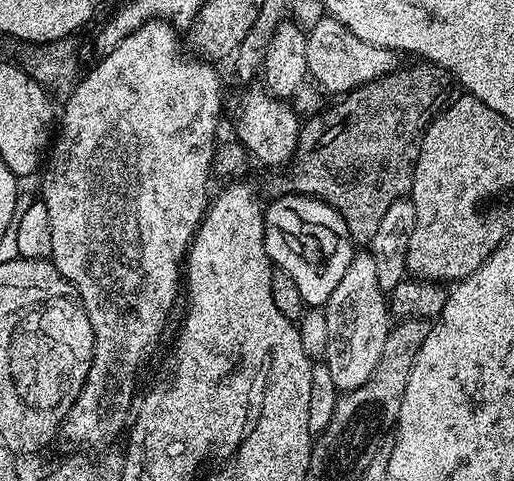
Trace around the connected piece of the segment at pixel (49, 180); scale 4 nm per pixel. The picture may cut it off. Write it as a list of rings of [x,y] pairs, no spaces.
[[[150,20],[147,24],[141,25],[139,29],[133,30],[132,33],[128,34],[123,42],[118,43],[118,45],[114,47],[112,53],[107,53],[102,56],[98,61],[100,64],[97,65],[87,77],[84,75],[82,79],[80,79],[78,83],[72,87],[69,95],[66,97],[66,100],[68,99],[67,105],[64,106],[63,112],[61,108],[61,119],[57,124],[57,135],[54,137],[53,143],[49,149],[49,155],[45,160],[45,167],[41,172],[41,177],[43,176],[43,196],[41,196],[41,203],[45,206],[45,210],[49,210],[49,226],[53,226],[53,246],[51,247],[49,259],[51,263],[54,264],[55,269],[57,269],[59,273],[61,273],[61,275],[63,275],[72,286],[74,286],[76,297],[87,312],[89,326],[93,326],[93,358],[91,359],[91,365],[89,366],[89,374],[85,378],[85,386],[81,390],[81,394],[71,404],[69,414],[65,417],[61,425],[61,436],[64,436],[64,438],[67,440],[72,440],[72,442],[75,444],[107,444],[111,439],[114,438],[115,435],[118,434],[119,431],[122,430],[123,423],[125,423],[124,428],[128,423],[129,417],[133,412],[133,401],[136,399],[135,379],[138,378],[139,371],[141,371],[143,368],[143,363],[150,358],[151,351],[154,350],[155,343],[158,342],[159,335],[162,334],[163,327],[165,327],[167,324],[167,315],[170,314],[171,307],[173,307],[175,304],[175,295],[177,295],[178,292],[180,295],[181,269],[185,264],[187,250],[191,246],[191,239],[195,237],[195,231],[198,230],[200,222],[203,221],[204,212],[206,212],[209,207],[209,195],[207,196],[207,179],[209,179],[210,176],[213,176],[213,159],[217,147],[215,131],[217,131],[219,128],[219,76],[217,73],[215,73],[216,65],[214,63],[208,62],[195,54],[188,55],[188,53],[185,51],[185,48],[185,53],[183,53],[183,48],[181,45],[179,45],[178,35],[180,36],[180,33],[177,31],[176,27],[167,23],[166,20]]]

